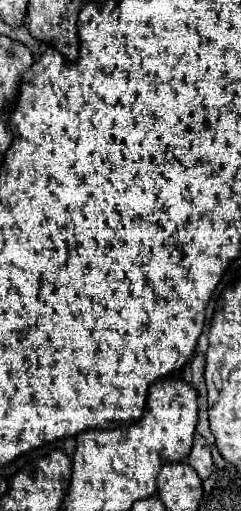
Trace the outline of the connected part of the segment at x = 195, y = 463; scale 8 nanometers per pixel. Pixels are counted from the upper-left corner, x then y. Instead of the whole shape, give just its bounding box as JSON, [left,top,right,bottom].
[187,435,213,481]

